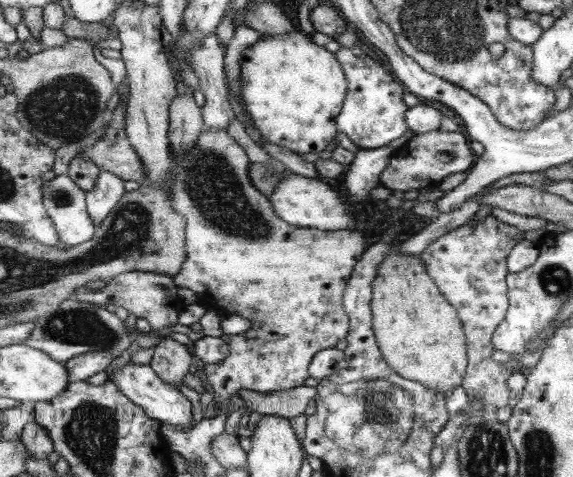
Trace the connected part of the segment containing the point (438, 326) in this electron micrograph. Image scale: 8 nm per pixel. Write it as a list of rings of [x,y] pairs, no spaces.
[[[395,242],[372,282],[370,308],[373,330],[382,357],[399,376],[448,394],[462,386],[468,365],[466,336],[457,311],[427,276],[419,256],[405,256]]]

